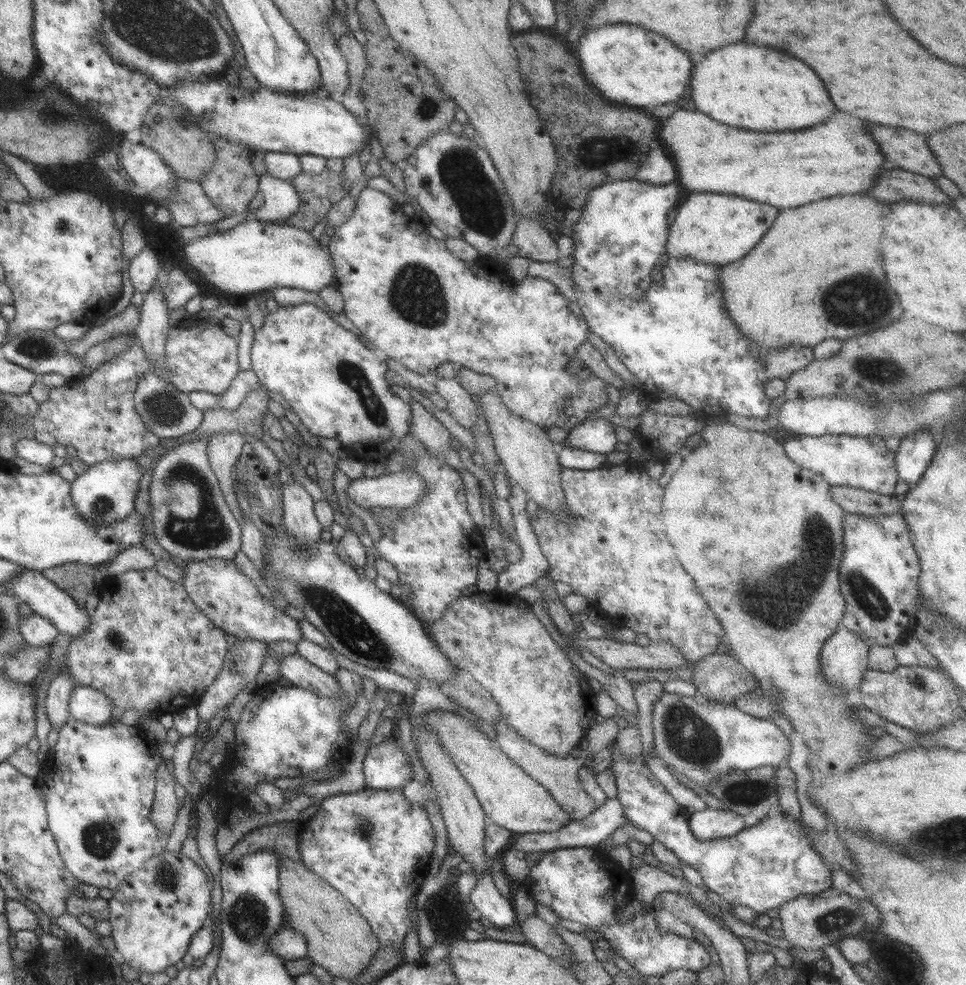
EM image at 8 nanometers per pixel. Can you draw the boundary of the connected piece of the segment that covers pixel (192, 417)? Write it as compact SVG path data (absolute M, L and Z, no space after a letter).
M155 372L144 373L138 380L135 394L134 406L140 414L142 422L146 428L154 432L161 440L171 440L172 438L180 438L194 432L202 420L204 420L204 412L198 411L190 403L188 394L180 391L173 383L165 382Z

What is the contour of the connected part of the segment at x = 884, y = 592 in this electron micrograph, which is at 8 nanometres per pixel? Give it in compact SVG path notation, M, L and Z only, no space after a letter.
M901 511L883 515L857 515L846 513L844 517L844 556L840 562L839 585L845 598L841 625L858 636L869 646L894 646L903 638L903 630L909 626L915 611L915 600L920 594L921 564L908 532L906 519Z

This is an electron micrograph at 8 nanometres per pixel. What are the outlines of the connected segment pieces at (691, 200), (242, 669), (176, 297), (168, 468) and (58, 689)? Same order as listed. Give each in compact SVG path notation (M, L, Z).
M690 194L680 206L675 220L669 226L669 239L665 252L669 258L690 258L694 262L723 266L744 258L761 240L778 216L778 208L762 202L750 202L746 198L726 194Z
M247 638L246 640L238 639L236 645L229 648L225 656L224 667L218 674L218 678L208 687L208 690L203 694L203 698L195 705L201 721L209 723L220 710L228 707L246 684L255 680L260 673L262 664L264 664L264 659L268 656L267 648L270 647L268 644L268 642Z
M172 267L168 271L167 287L161 289L168 312L184 307L193 296L200 295L200 286L186 276L182 268Z
M207 438L176 446L157 462L149 484L154 536L171 556L184 561L234 560L241 548L242 530L232 515L219 480L208 462Z
M64 669L51 680L46 694L46 714L51 726L60 728L70 717L68 699L72 689L78 685L74 677Z

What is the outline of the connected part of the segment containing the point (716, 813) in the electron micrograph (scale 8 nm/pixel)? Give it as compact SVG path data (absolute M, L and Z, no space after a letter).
M708 808L691 813L689 819L692 834L702 841L734 836L745 829L746 817L726 808Z

